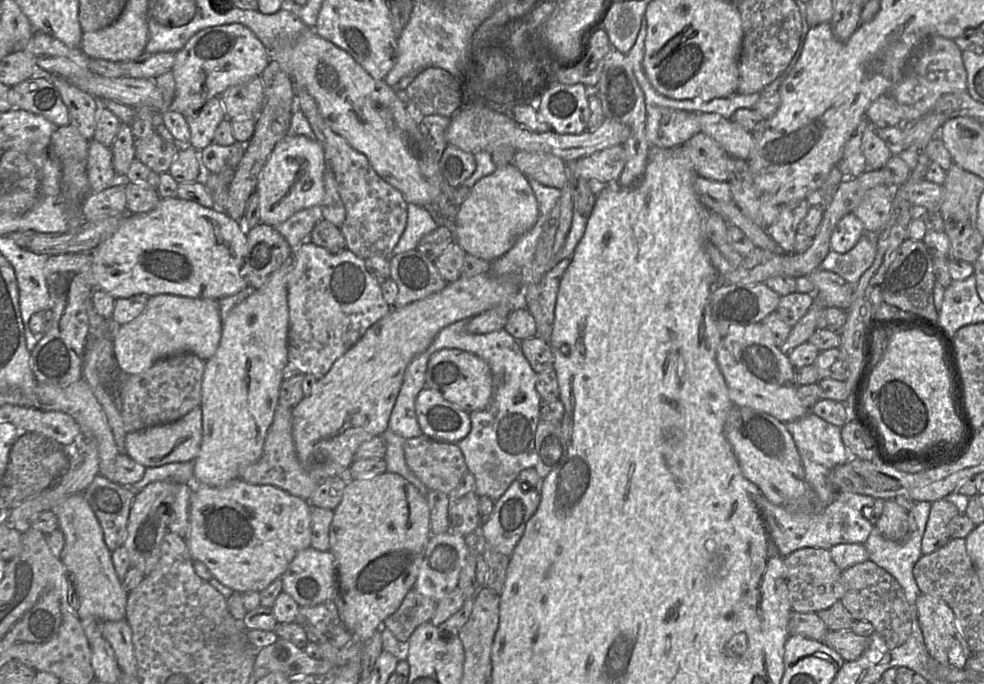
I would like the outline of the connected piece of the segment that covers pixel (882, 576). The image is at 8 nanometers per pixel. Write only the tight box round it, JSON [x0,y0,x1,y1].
[840,559,912,647]

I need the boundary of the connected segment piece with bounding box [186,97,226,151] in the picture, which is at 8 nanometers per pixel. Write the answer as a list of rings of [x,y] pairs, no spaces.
[[[212,97],[198,111],[186,117],[191,134],[190,145],[200,151],[213,142],[214,133],[226,114],[219,97]]]

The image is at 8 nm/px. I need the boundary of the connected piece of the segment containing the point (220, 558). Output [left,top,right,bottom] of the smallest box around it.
[183,479,311,593]

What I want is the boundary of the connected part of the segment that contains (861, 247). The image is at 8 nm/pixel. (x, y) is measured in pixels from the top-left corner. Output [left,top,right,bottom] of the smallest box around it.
[819,235,876,284]

